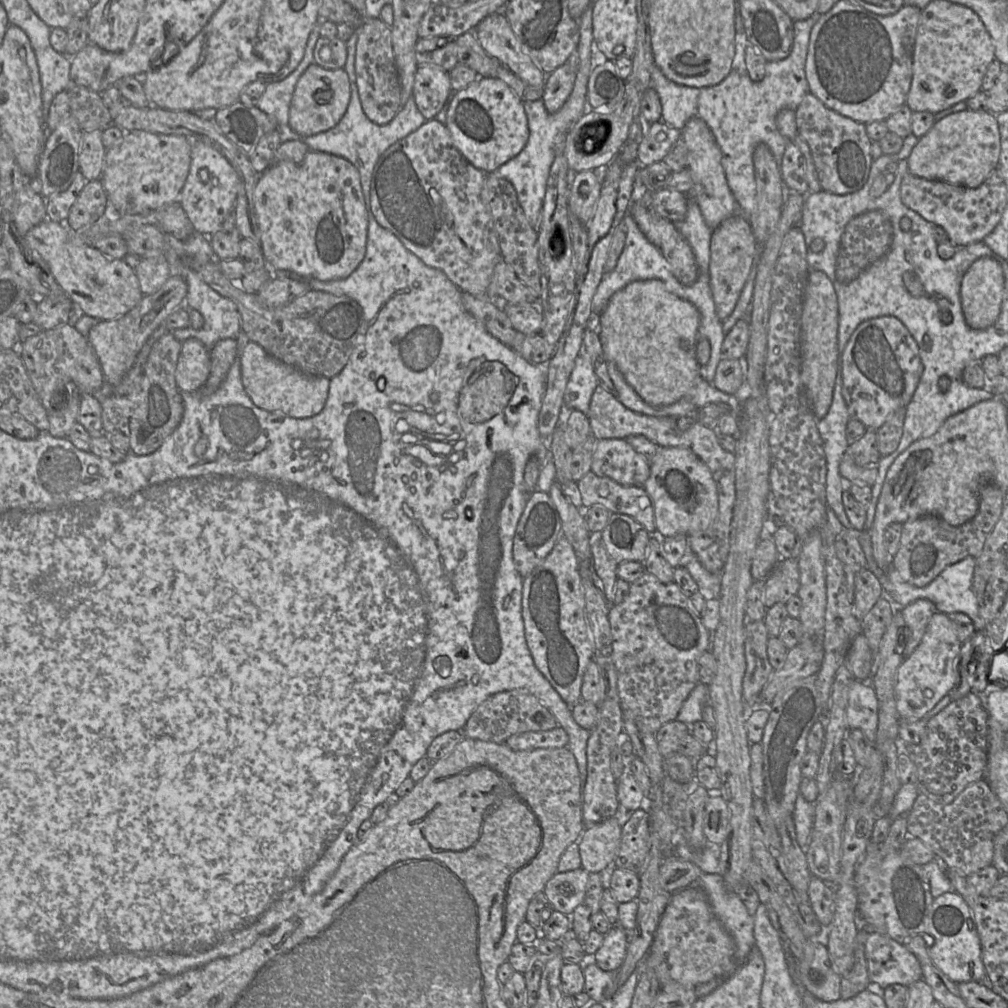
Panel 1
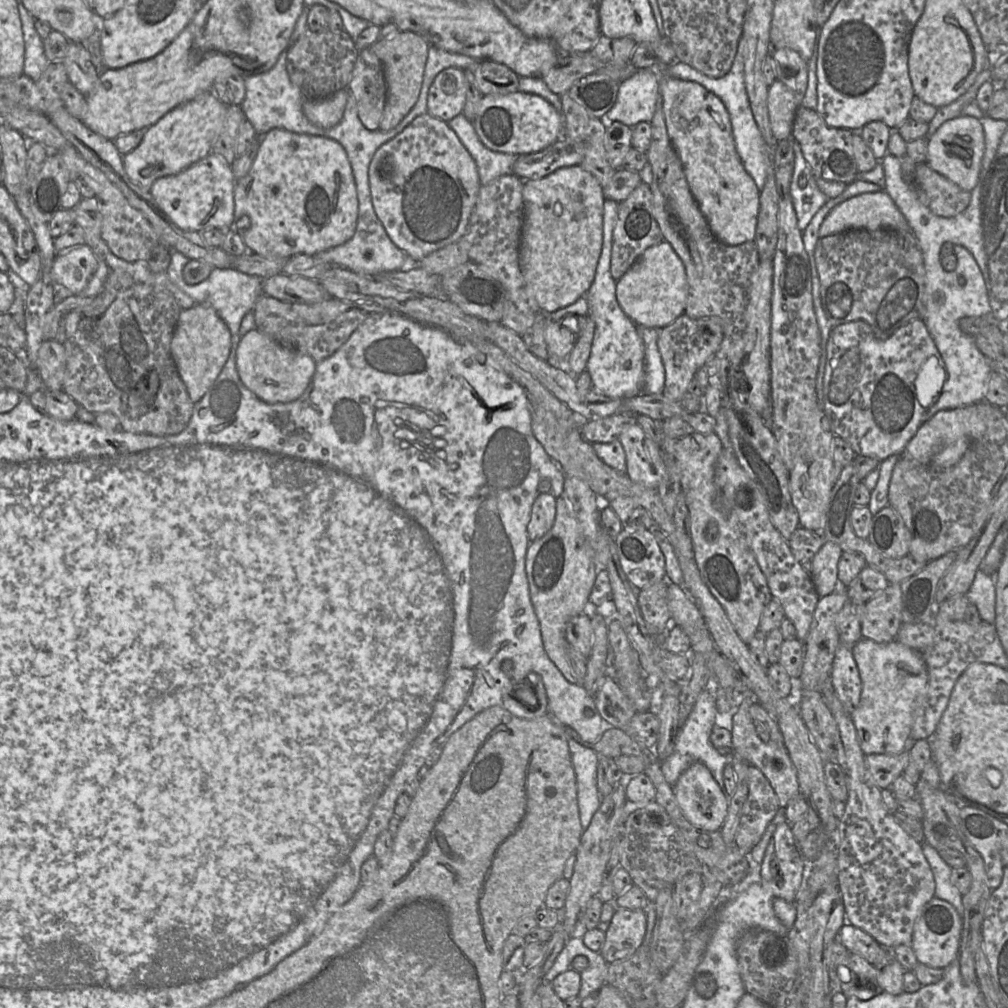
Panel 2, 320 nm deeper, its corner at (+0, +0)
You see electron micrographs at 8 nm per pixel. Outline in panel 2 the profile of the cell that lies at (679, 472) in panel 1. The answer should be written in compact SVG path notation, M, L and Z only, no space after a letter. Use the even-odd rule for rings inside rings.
M634 420L625 426L618 440L625 451L629 478L647 488L657 489L666 473L660 446Z

